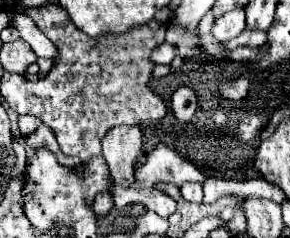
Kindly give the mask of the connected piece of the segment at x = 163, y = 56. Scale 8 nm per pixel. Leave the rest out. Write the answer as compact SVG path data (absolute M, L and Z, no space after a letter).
M164 42L151 54L150 60L156 65L170 64L175 57L177 49L174 45Z

